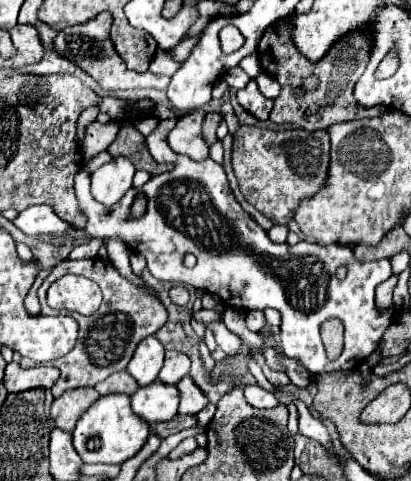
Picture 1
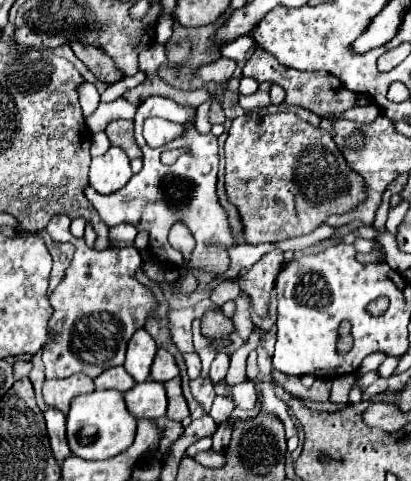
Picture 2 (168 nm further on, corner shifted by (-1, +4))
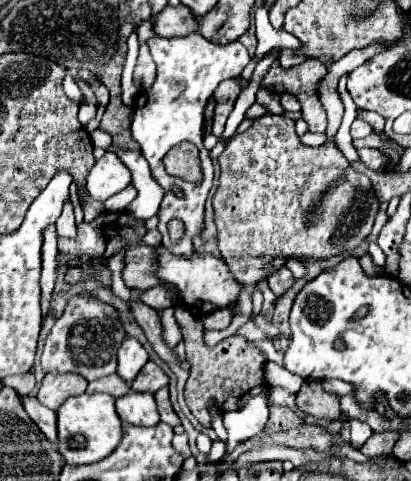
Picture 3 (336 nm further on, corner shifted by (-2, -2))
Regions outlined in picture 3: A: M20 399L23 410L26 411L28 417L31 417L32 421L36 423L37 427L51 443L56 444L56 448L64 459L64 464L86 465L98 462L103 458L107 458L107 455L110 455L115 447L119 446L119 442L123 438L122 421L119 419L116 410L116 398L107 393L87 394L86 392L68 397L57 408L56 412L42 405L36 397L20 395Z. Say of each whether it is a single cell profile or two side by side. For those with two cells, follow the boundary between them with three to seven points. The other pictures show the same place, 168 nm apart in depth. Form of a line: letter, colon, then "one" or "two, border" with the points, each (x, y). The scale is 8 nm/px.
A: two, border (56, 412), (56, 428), (56, 443)

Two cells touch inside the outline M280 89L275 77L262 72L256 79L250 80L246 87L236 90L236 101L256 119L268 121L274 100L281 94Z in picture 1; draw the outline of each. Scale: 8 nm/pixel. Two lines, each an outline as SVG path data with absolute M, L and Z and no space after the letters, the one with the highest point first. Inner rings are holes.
M262 72L256 79L254 79L259 88L259 92L266 97L266 99L272 99L273 101L278 98L281 94L281 86L275 77L267 75L267 73Z
M250 80L246 87L241 90L236 90L236 101L253 117L262 121L268 121L268 117L273 108L274 101L266 99L254 80Z

